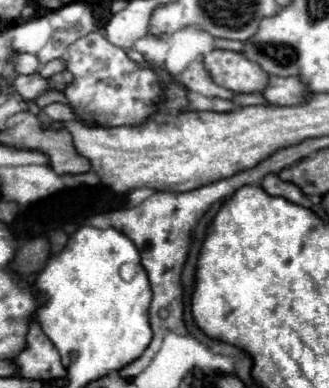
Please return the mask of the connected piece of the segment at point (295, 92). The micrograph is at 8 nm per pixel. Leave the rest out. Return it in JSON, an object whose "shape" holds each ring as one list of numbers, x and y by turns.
{"shape":[[269,78,269,84,263,90,263,98,275,106,299,104,307,94,309,90,299,78]]}

